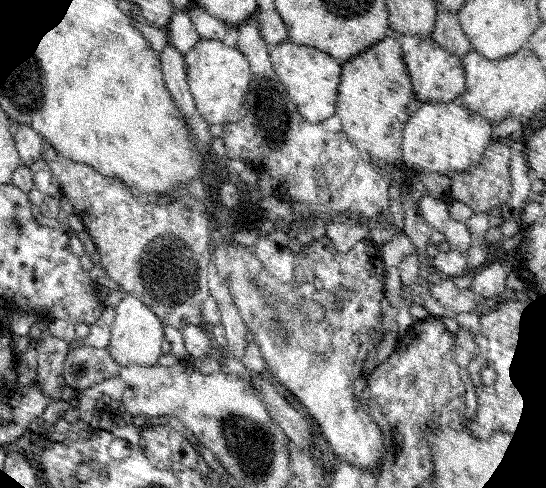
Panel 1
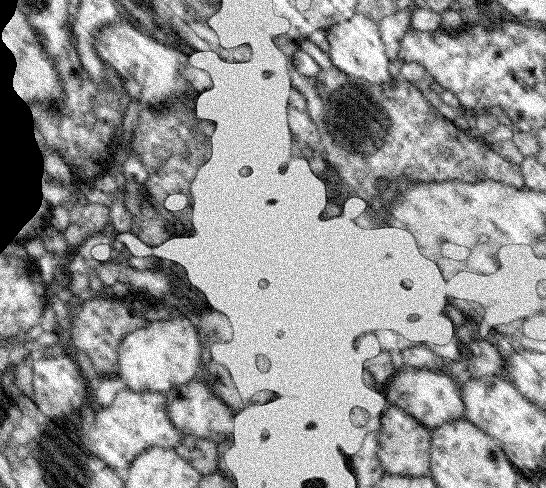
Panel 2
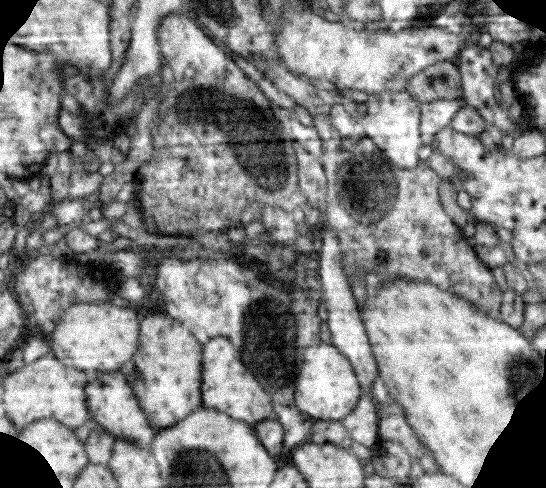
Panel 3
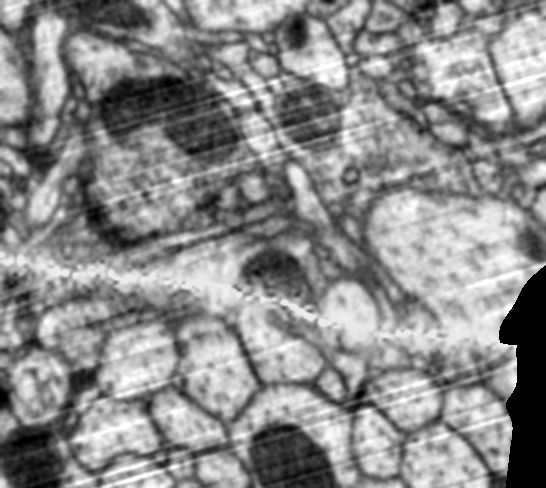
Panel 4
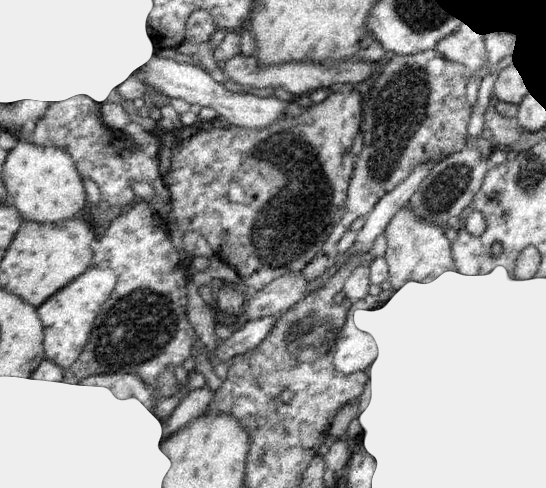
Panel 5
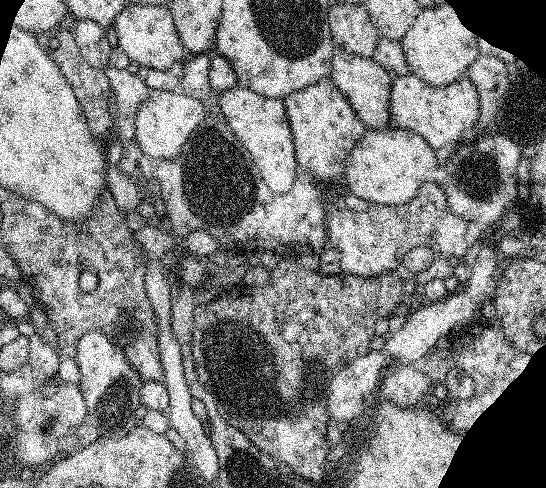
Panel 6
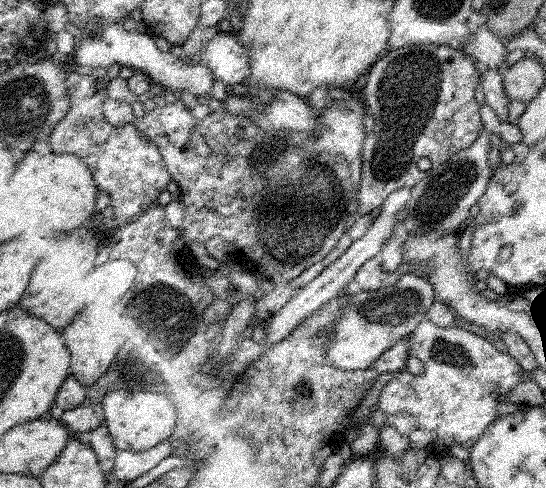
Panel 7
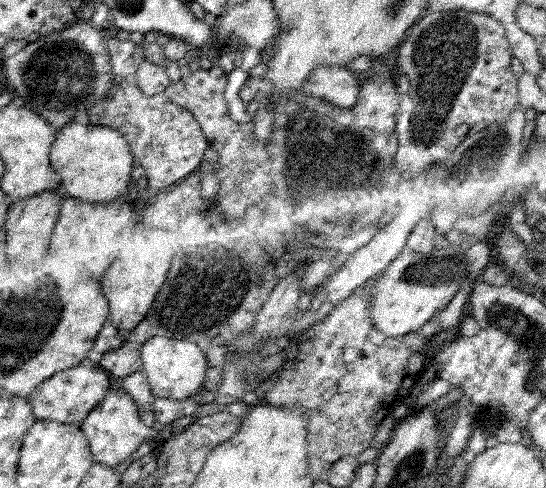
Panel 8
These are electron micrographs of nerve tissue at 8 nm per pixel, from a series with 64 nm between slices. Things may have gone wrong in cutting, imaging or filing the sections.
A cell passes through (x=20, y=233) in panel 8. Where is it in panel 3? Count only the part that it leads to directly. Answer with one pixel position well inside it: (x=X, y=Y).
(x=111, y=397)

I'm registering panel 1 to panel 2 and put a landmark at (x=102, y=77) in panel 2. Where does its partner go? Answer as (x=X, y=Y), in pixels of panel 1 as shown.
(x=381, y=412)

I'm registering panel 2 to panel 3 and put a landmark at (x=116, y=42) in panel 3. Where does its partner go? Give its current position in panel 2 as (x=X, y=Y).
(x=70, y=78)

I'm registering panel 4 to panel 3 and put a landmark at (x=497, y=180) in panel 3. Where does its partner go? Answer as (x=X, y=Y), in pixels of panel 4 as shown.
(x=428, y=62)

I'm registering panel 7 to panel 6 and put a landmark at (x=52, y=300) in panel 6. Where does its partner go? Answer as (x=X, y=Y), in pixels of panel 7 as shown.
(x=337, y=412)

